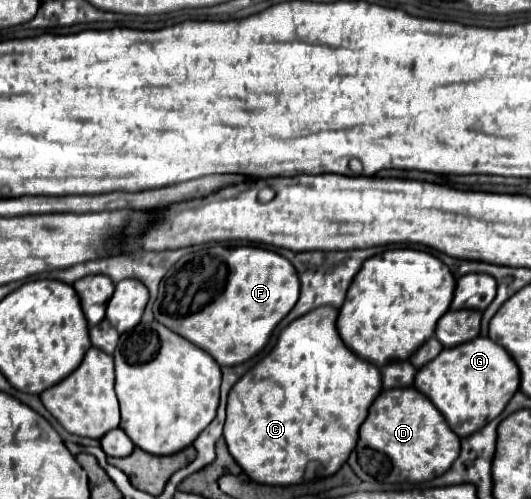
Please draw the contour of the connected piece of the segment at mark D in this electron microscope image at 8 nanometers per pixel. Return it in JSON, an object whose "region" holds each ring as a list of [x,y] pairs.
{"region":[[[415,387],[403,389],[383,389],[379,397],[369,407],[369,415],[359,431],[359,443],[355,453],[349,457],[349,467],[361,481],[379,481],[379,483],[403,483],[403,481],[429,481],[437,475],[443,475],[459,455],[459,437],[453,435],[443,415],[417,391]]]}

